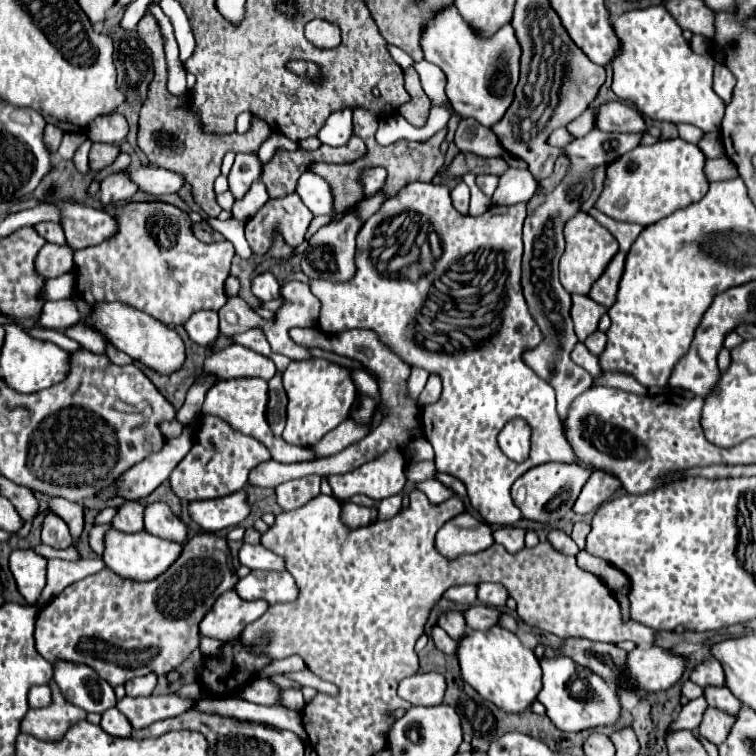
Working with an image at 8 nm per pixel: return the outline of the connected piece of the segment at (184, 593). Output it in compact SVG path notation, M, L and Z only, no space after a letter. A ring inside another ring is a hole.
M201 532L183 544L183 552L177 562L173 562L171 568L153 582L125 582L109 568L103 568L101 572L67 586L45 608L41 608L35 622L35 648L49 662L61 658L89 664L99 672L101 678L115 686L149 672L167 674L179 666L195 648L199 648L199 622L211 610L215 600L223 592L231 590L237 580L239 576L233 570L227 540L211 532Z

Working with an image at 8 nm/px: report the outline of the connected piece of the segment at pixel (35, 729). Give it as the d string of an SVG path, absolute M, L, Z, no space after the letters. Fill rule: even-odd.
M55 682L49 684L53 690L53 702L47 708L31 708L23 722L21 722L21 732L27 732L31 736L37 736L39 740L61 740L65 736L65 730L71 728L75 722L83 720L87 716L85 710L69 704Z

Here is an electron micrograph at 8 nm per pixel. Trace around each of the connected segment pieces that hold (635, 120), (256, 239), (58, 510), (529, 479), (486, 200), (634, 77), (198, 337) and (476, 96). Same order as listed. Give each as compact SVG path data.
M607 102L597 112L597 128L603 132L631 132L639 134L647 130L643 116L625 102Z
M297 194L269 200L245 226L245 238L255 256L261 256L271 246L271 232L279 228L287 244L299 246L305 240L307 228L313 220L311 210Z
M35 492L35 496L37 496L39 500L47 498L47 500L49 500L49 508L51 508L57 516L61 516L61 518L65 520L65 524L69 526L73 540L79 540L79 536L81 536L81 532L83 532L83 524L85 524L85 520L83 520L83 506L73 504L73 502L67 502L67 500L63 500L63 498L49 498L49 496L43 496L43 494L39 494L39 492Z
M549 462L549 464L541 464L535 466L531 470L527 470L511 488L513 494L513 502L515 506L521 510L523 518L527 520L535 520L535 522L559 522L565 514L569 514L573 510L573 504L583 488L583 484L587 482L589 472L579 468L577 464L559 464L559 462Z
M467 173L463 176L463 181L469 186L470 189L470 206L469 215L479 216L484 214L491 207L491 198L486 196L477 186L476 175Z
M663 4L649 6L643 10L623 12L615 20L613 28L615 28L619 40L623 40L621 54L611 64L613 66L613 86L611 88L621 100L633 102L633 106L651 120L659 120L659 122L665 120L665 122L673 122L673 124L687 122L687 124L695 124L707 132L719 130L723 114L725 114L725 102L713 90L715 60L713 60L713 56L699 56L691 50L689 42L683 38L683 30L679 30L679 24L675 22L675 18L671 18L671 14L667 14Z
M201 310L195 312L187 324L185 330L189 334L189 338L197 344L211 344L217 336L219 336L219 320L217 320L217 312L213 310Z
M455 6L441 10L423 32L423 54L427 62L437 64L447 76L447 98L455 112L463 118L471 116L483 126L497 124L513 102L513 92L519 80L521 48L515 42L511 24L503 26L493 38L483 40L459 16Z

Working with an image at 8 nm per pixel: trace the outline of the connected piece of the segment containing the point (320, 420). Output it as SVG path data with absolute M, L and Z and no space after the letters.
M307 358L291 362L283 372L283 384L289 398L287 404L287 426L283 440L297 446L317 444L329 430L337 428L353 410L357 400L357 388L351 378L351 370L323 358Z

